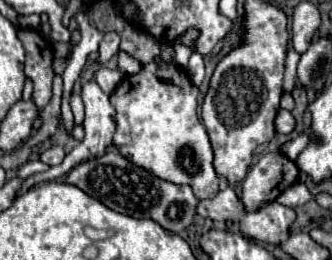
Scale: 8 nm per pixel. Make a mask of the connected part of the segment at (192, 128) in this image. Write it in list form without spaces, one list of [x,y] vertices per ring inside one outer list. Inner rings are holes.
[[[161,46],[161,60],[167,64],[151,62],[139,74],[125,76],[117,90],[111,94],[115,108],[117,132],[113,144],[133,164],[149,170],[157,178],[173,184],[187,184],[199,200],[213,198],[219,192],[219,176],[213,168],[213,150],[203,124],[197,118],[197,86],[189,80],[187,72],[175,66],[173,46]]]

